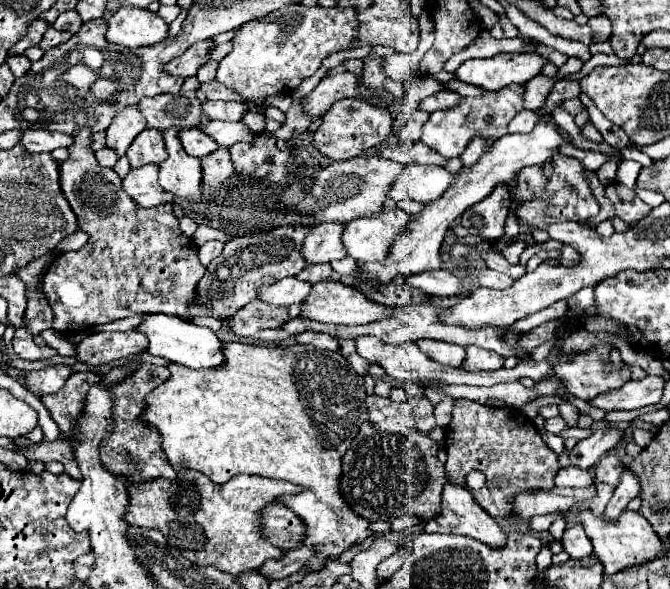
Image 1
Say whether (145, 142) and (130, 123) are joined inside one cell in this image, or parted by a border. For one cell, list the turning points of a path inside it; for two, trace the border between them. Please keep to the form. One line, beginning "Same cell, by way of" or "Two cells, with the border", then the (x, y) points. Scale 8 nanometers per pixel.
Two cells, with the border (126, 156), (133, 140), (146, 127)

